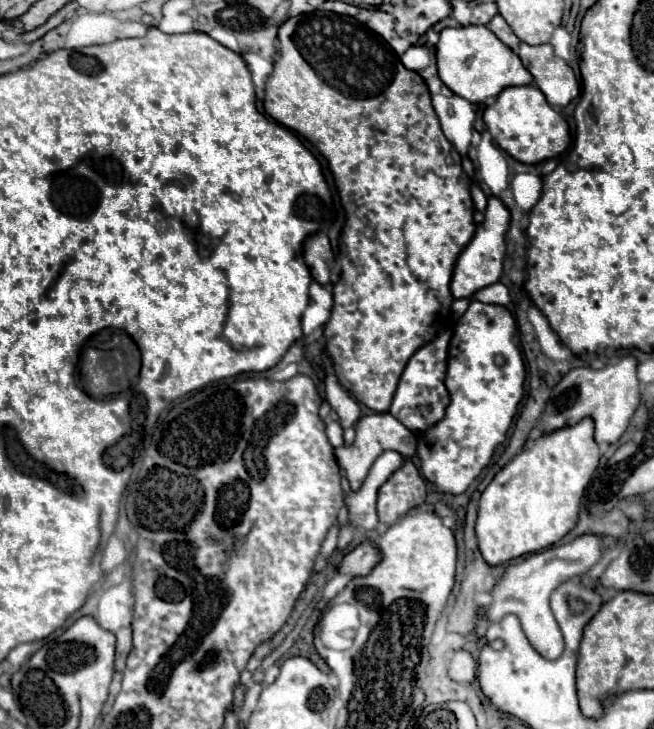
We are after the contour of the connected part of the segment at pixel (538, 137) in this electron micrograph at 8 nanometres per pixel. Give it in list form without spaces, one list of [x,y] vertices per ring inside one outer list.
[[[511,86],[505,88],[485,110],[485,126],[499,148],[523,164],[539,164],[543,160],[559,157],[570,146],[569,126],[565,118],[553,110],[537,86]]]

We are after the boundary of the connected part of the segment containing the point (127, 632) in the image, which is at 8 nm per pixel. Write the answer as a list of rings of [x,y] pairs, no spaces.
[[[131,626],[121,628],[117,632],[117,658],[115,658],[115,668],[121,670],[125,666],[125,658],[131,650]]]

